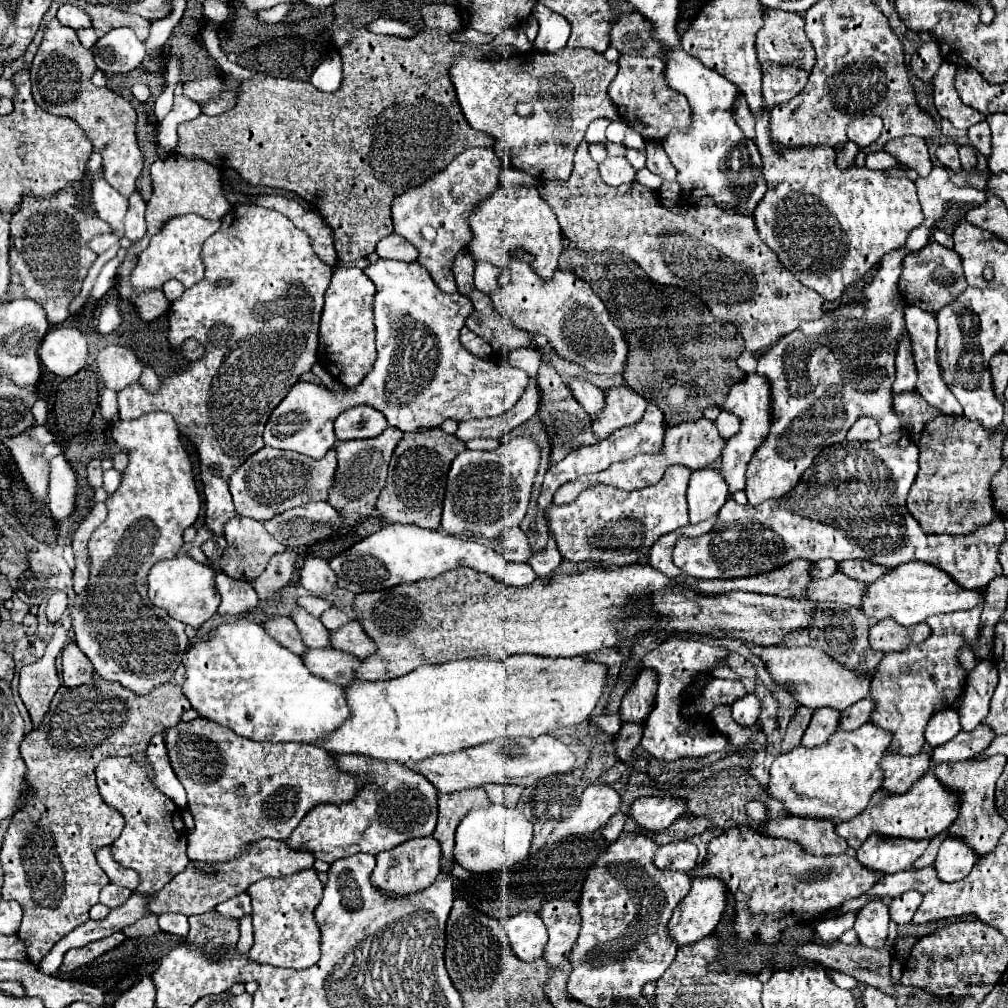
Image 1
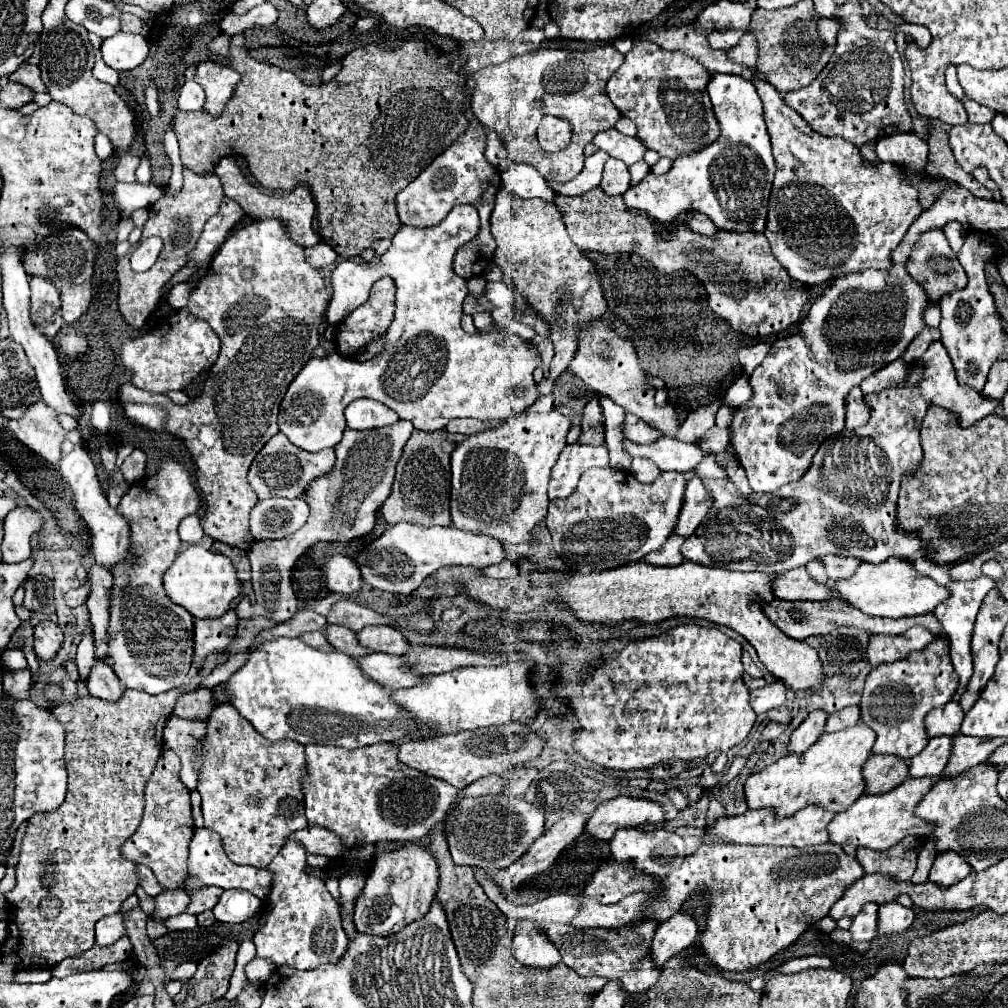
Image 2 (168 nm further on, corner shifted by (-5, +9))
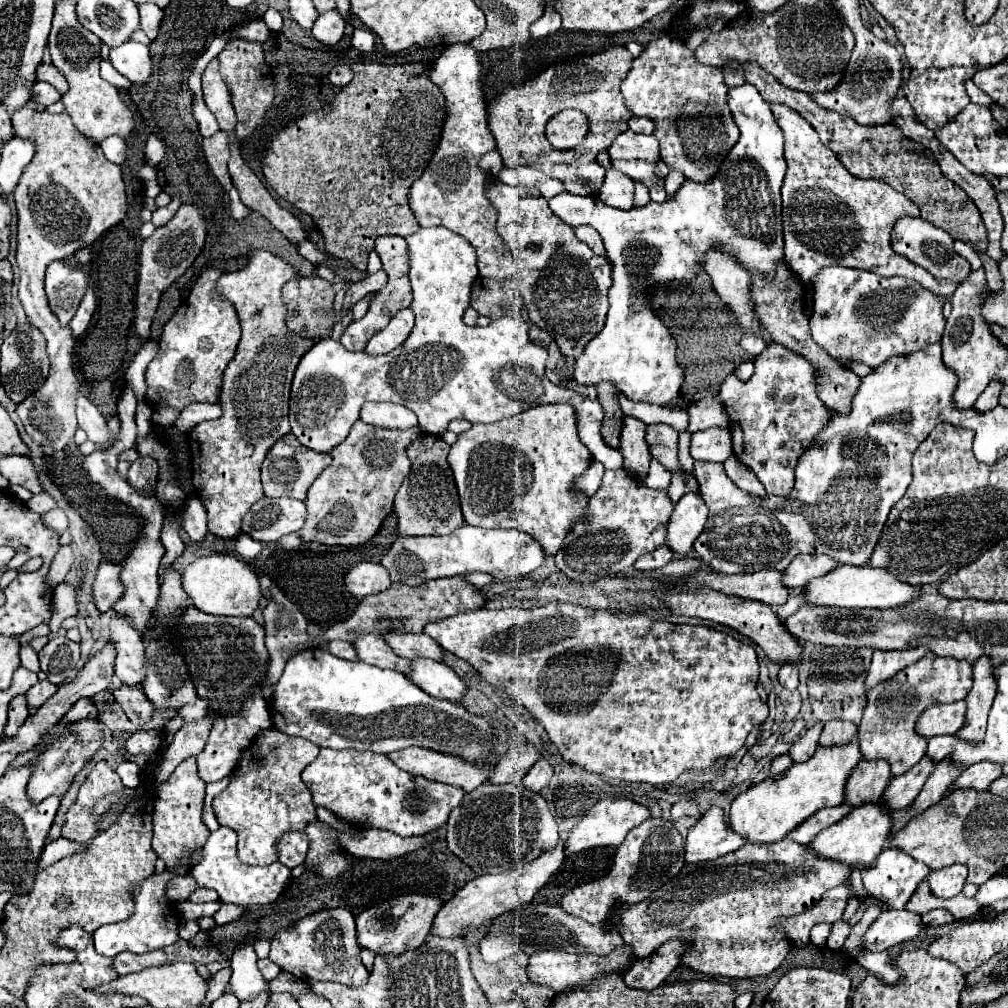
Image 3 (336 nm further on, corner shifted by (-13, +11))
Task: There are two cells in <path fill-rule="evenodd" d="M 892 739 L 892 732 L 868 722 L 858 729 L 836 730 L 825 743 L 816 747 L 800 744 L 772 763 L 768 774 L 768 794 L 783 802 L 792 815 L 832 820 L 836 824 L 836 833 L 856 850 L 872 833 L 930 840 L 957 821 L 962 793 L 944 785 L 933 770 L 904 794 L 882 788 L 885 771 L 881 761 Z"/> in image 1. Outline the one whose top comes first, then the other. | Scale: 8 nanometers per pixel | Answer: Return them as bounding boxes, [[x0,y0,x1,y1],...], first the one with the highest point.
[[768,722,893,823],[836,770,962,850]]

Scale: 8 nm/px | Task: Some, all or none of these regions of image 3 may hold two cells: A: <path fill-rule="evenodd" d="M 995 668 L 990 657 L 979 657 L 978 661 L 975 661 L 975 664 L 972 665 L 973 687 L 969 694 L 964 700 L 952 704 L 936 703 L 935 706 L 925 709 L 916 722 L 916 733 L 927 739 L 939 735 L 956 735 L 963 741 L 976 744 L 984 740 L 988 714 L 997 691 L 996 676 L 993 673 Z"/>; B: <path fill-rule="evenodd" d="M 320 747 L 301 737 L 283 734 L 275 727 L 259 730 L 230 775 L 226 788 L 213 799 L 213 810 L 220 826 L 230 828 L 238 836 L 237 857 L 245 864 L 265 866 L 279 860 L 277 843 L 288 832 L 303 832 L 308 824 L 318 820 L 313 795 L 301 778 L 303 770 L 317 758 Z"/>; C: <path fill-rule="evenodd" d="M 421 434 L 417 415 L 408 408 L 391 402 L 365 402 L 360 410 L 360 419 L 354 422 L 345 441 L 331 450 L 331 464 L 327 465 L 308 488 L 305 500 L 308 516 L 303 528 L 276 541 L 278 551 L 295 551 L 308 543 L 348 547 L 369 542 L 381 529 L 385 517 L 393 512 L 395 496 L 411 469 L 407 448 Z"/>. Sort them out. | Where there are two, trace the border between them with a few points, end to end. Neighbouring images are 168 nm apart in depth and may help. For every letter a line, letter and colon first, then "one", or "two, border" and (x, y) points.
A: two, border (964, 700), (966, 705), (965, 718), (956, 734)
B: one
C: two, border (360, 419), (376, 427), (384, 428), (403, 429), (417, 426)

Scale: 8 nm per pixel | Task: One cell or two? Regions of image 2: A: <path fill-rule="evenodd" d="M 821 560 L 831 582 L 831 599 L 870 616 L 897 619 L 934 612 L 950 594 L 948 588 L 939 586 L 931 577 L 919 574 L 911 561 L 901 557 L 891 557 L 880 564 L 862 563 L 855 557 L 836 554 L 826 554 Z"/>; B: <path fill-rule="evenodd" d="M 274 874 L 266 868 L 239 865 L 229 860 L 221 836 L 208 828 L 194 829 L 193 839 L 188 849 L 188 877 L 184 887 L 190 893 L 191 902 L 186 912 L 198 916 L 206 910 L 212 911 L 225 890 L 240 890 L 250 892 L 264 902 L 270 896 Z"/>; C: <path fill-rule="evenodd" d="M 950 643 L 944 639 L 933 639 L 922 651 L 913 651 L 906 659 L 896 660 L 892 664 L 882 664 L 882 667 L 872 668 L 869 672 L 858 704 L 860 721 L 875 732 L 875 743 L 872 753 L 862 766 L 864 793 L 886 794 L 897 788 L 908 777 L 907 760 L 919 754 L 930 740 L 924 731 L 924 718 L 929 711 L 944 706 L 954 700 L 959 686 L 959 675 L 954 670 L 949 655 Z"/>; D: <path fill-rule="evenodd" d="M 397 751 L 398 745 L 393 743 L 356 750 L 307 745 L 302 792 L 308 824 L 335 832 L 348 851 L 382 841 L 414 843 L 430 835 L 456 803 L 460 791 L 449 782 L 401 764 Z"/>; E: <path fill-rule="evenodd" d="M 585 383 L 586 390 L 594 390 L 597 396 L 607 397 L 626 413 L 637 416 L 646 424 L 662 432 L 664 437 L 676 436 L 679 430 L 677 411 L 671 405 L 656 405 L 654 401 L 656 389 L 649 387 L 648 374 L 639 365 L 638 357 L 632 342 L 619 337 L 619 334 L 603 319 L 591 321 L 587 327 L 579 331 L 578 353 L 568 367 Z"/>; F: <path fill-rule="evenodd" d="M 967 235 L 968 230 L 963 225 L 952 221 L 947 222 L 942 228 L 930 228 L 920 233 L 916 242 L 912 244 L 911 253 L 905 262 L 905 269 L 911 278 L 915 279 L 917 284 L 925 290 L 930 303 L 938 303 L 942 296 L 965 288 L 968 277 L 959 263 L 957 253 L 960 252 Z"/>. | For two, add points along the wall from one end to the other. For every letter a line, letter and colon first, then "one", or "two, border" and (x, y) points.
A: two, border (862, 563), (850, 575), (831, 582)
B: two, border (188, 889), (199, 890), (206, 886), (215, 885), (223, 891)
C: two, border (872, 753), (892, 754), (905, 761)
D: one
E: one
F: two, border (942, 228), (941, 231), (949, 247), (956, 254)

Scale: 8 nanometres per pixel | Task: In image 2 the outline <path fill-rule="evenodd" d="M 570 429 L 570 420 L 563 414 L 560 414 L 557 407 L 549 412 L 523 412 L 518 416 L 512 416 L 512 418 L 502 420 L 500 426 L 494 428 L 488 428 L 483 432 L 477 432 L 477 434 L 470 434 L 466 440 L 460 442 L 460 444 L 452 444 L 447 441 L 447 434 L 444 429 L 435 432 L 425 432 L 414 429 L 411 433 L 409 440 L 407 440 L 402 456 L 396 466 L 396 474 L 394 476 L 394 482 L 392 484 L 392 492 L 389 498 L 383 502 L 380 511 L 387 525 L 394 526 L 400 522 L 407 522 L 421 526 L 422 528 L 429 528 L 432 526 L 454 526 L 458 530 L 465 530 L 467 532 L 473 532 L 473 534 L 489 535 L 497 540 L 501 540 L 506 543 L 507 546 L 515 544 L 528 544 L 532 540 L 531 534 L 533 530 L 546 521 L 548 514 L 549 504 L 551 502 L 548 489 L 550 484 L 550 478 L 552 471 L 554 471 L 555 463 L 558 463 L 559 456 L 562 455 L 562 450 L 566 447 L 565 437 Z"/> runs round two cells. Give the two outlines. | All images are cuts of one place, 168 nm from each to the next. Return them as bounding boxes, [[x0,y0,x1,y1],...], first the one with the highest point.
[[450,407,570,544],[380,429,456,528]]

